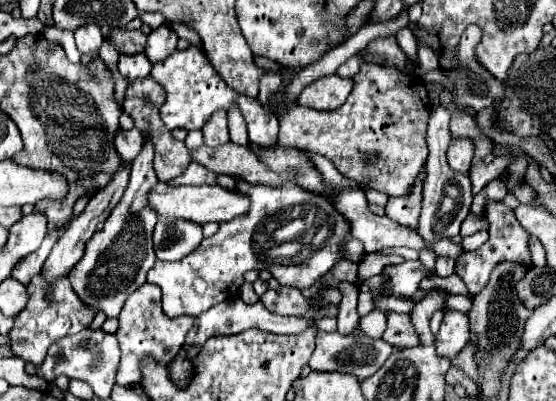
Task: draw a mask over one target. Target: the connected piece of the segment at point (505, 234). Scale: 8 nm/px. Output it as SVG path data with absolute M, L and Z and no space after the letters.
M490 201L484 209L484 215L490 223L488 231L490 231L490 239L476 251L466 251L460 255L460 259L456 261L456 275L466 283L468 291L472 295L478 295L488 279L490 279L490 273L496 269L498 263L502 261L512 261L512 263L518 263L522 267L532 267L532 255L530 255L530 235L528 231L518 223L516 215L514 215L514 209L510 209L508 205L504 205L502 201Z

